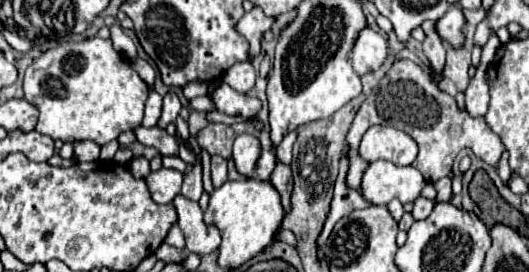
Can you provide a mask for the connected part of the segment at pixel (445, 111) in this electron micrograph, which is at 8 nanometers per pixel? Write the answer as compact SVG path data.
M396 59L392 63L382 81L372 89L372 93L360 105L346 135L346 157L350 161L346 173L346 185L356 191L360 187L364 171L364 159L358 155L358 145L366 129L372 125L390 125L414 137L414 141L420 147L414 167L424 175L428 183L436 183L442 177L452 177L452 163L464 147L472 147L476 157L480 157L484 163L492 167L498 167L498 161L504 153L500 137L492 133L484 117L474 119L468 115L468 111L460 111L454 97L440 91L430 81L430 75L420 65L408 59Z

